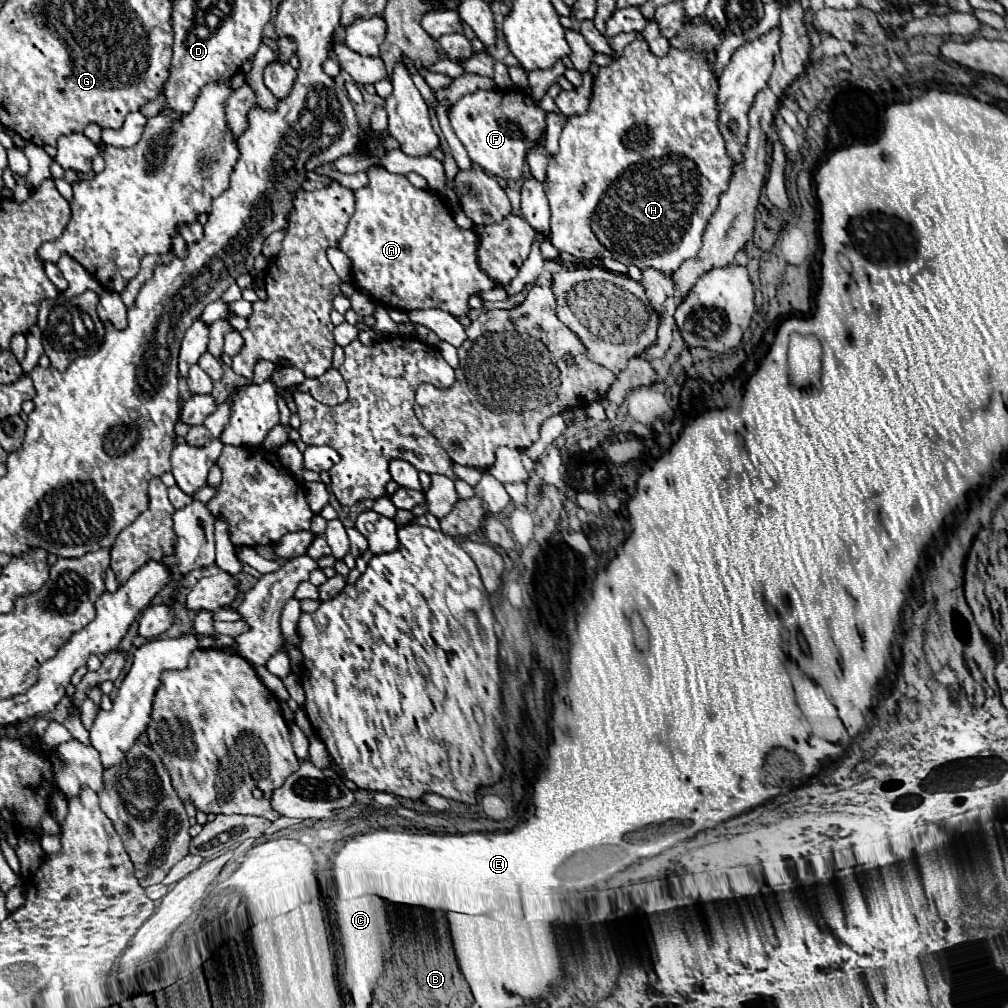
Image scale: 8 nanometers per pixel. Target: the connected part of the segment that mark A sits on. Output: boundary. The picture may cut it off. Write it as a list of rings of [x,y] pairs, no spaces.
[[[369,167],[369,185],[355,191],[355,213],[349,219],[345,235],[339,239],[339,249],[351,259],[353,285],[367,293],[377,305],[411,311],[411,309],[441,309],[453,317],[471,315],[469,297],[475,291],[491,291],[497,283],[481,271],[477,263],[479,235],[473,229],[461,229],[447,203],[439,193],[413,187],[405,175],[389,173],[379,167]]]

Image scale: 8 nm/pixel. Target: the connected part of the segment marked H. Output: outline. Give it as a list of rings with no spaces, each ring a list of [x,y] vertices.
[[[631,41],[623,57],[607,67],[599,67],[599,75],[593,83],[593,95],[591,105],[585,115],[573,115],[567,117],[563,133],[559,137],[559,153],[557,157],[549,159],[547,167],[547,181],[545,181],[545,193],[551,205],[551,243],[561,253],[569,253],[577,259],[593,261],[593,259],[615,259],[623,265],[637,265],[639,269],[651,267],[659,269],[659,273],[673,273],[681,267],[683,261],[695,257],[701,249],[701,235],[705,231],[707,221],[711,219],[711,213],[715,211],[715,205],[719,203],[719,195],[727,191],[729,179],[733,175],[733,161],[727,155],[727,147],[723,141],[723,135],[719,133],[719,109],[717,109],[717,75],[715,75],[715,63],[717,57],[713,51],[697,51],[697,49],[675,49],[665,57],[657,57],[651,53],[647,41]]]

